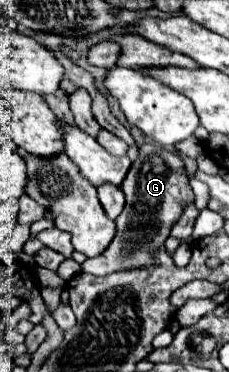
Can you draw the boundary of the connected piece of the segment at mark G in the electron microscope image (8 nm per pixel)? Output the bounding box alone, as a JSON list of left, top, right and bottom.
[82,144,194,276]

